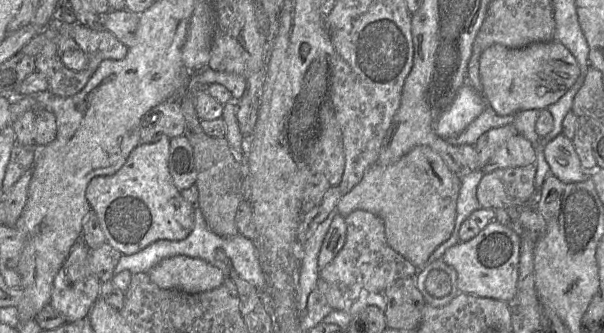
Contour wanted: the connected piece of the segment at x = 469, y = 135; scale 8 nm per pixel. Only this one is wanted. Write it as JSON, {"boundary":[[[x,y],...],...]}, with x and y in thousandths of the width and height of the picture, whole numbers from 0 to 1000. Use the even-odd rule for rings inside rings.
{"boundary":[[[811,318],[783,360],[775,381],[752,414],[735,414],[757,438],[768,432],[785,435],[791,414],[816,384],[848,375],[851,345],[828,348]]]}

